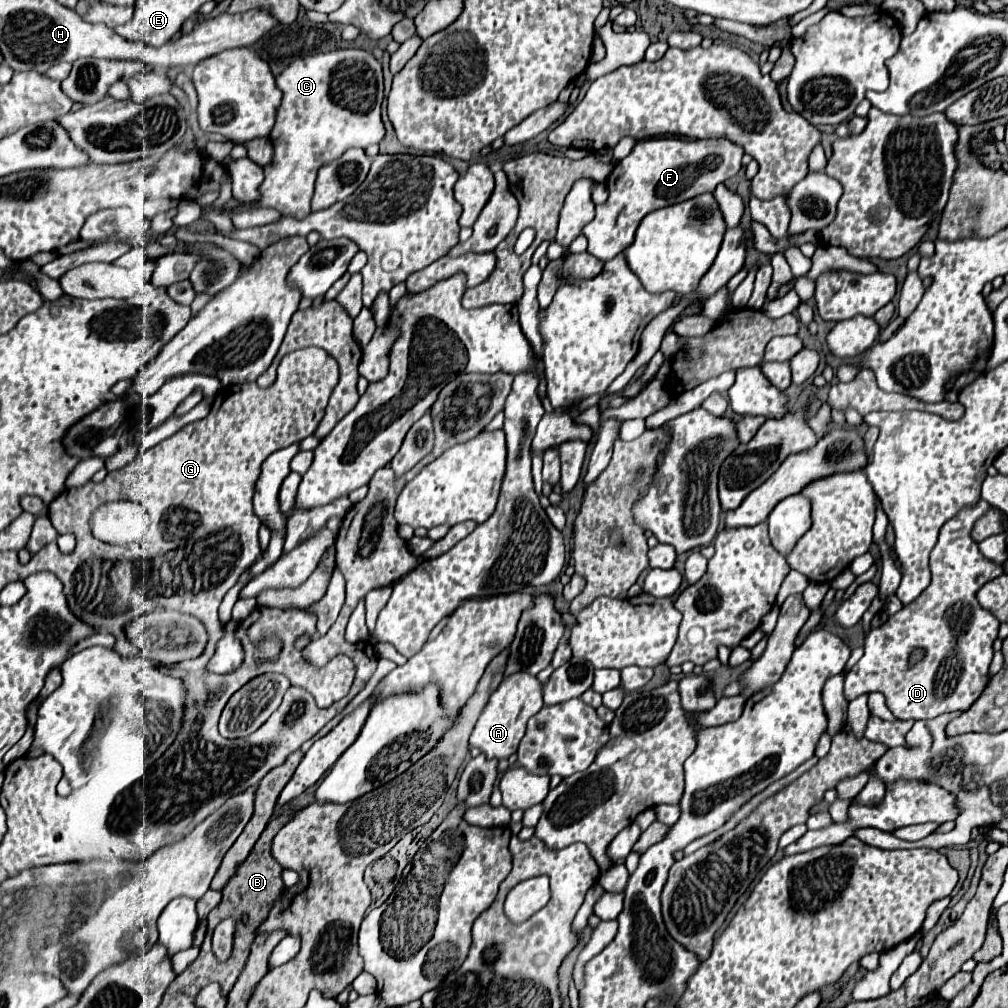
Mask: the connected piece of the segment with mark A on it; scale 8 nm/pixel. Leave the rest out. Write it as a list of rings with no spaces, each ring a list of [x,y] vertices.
[[[519,672],[513,676],[505,676],[503,682],[499,684],[499,688],[491,694],[487,706],[483,708],[469,744],[479,748],[489,760],[491,758],[509,758],[511,754],[517,752],[517,746],[525,734],[525,726],[527,720],[537,714],[543,708],[543,686],[537,680],[537,676],[529,676],[527,672]]]

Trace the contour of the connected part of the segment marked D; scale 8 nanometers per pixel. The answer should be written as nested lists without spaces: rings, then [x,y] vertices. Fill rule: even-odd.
[[[981,500],[979,504],[973,504],[953,520],[949,520],[939,534],[939,542],[935,550],[931,552],[931,574],[933,580],[929,588],[911,604],[903,606],[897,614],[889,616],[885,624],[879,628],[873,628],[865,638],[865,654],[863,658],[851,668],[851,672],[845,676],[845,698],[855,700],[861,694],[881,692],[885,696],[887,708],[893,712],[897,720],[923,720],[923,718],[937,718],[945,712],[965,712],[973,706],[973,702],[983,694],[983,690],[989,684],[989,664],[993,660],[993,642],[999,632],[999,620],[983,610],[977,602],[977,592],[983,584],[989,580],[995,580],[1003,574],[1001,564],[993,564],[987,560],[981,552],[977,542],[971,540],[969,532],[973,524],[989,510],[989,504]],[[913,650],[923,650],[923,658],[915,664],[909,662]]]

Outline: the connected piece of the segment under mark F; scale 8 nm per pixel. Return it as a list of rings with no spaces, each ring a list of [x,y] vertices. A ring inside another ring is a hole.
[[[649,138],[649,140],[637,142],[633,152],[627,158],[623,158],[621,162],[615,164],[613,172],[607,178],[609,198],[607,198],[605,204],[597,206],[595,218],[583,228],[583,234],[589,240],[589,248],[587,250],[593,256],[597,256],[599,260],[603,260],[603,262],[615,258],[619,252],[623,252],[625,248],[631,246],[639,222],[649,212],[659,210],[659,208],[667,208],[667,206],[673,206],[673,204],[679,204],[679,202],[685,202],[689,198],[695,198],[695,196],[703,194],[703,192],[713,192],[713,188],[717,188],[717,184],[725,182],[727,178],[731,178],[731,176],[735,176],[739,172],[741,156],[743,156],[743,148],[739,148],[737,144],[729,142],[727,138],[717,138],[717,140]]]

